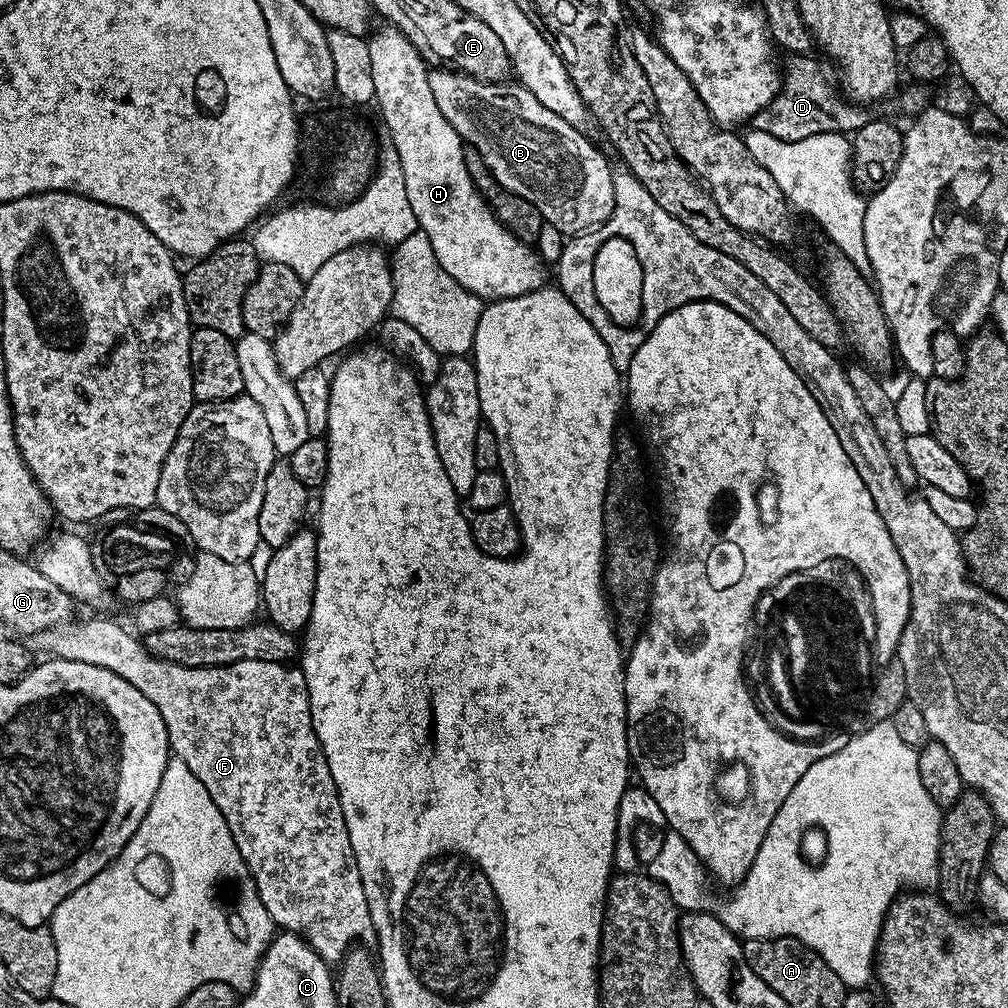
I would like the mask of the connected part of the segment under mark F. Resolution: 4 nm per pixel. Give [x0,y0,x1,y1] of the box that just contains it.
[34,620,374,966]

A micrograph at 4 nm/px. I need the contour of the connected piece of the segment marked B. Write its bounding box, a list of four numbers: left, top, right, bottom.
[428,70,616,234]

